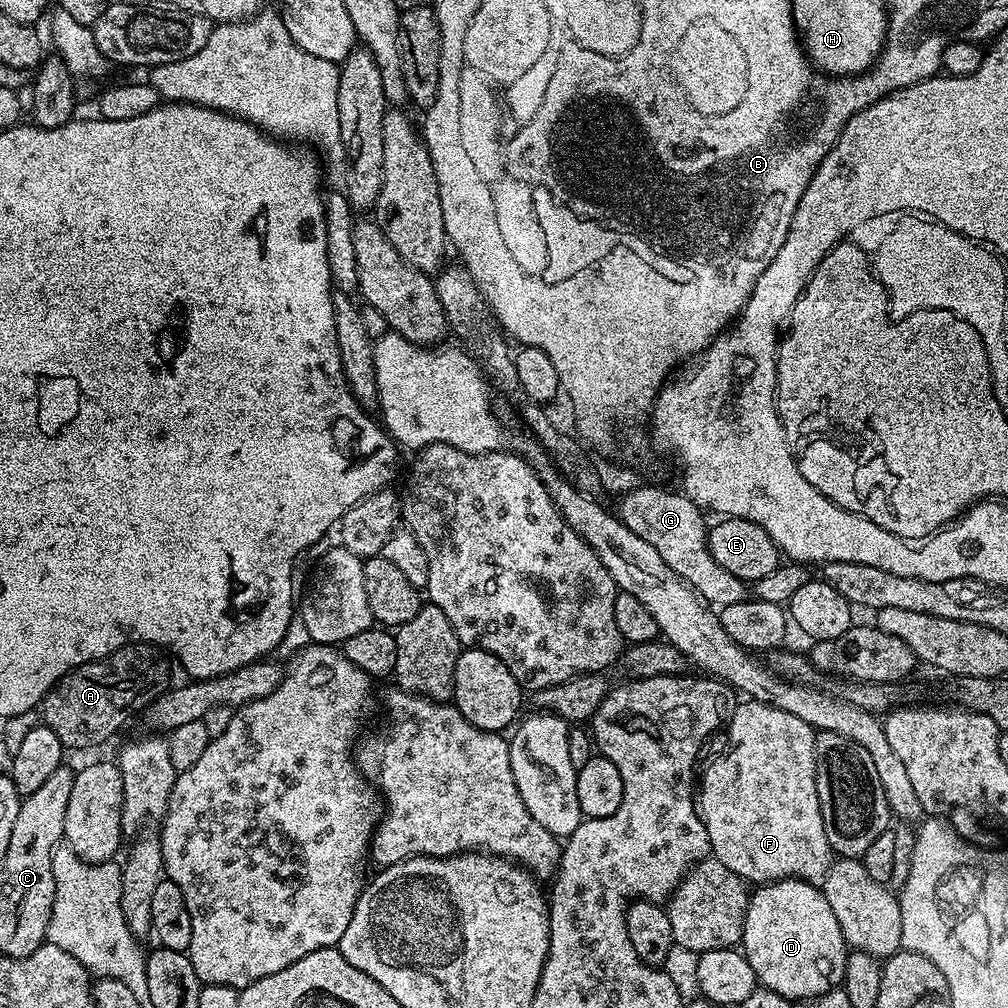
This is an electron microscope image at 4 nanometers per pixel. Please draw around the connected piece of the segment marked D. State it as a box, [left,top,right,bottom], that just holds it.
[740,880,850,1002]

